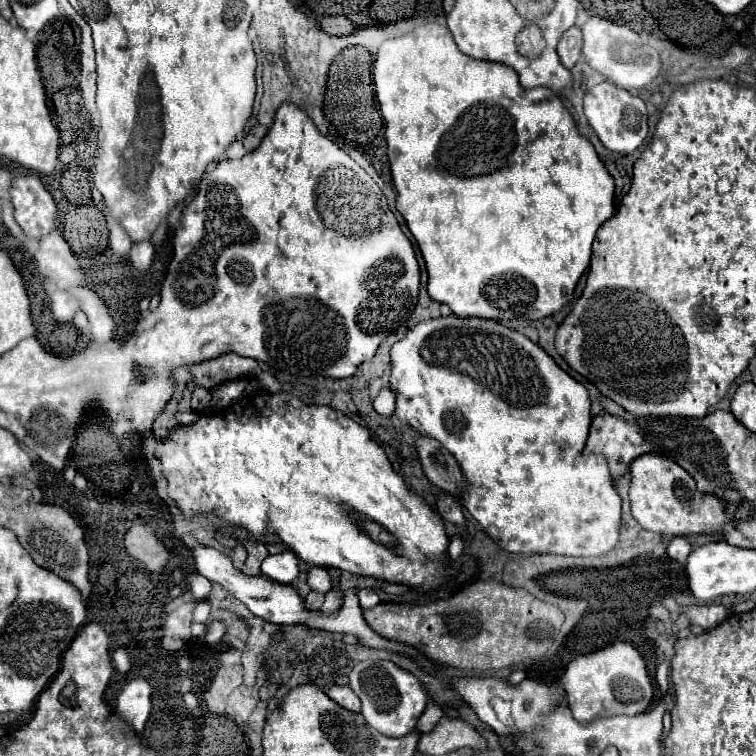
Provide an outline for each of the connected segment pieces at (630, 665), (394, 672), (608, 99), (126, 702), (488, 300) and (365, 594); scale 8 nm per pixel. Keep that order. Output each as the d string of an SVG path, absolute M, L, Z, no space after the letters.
M616 641L604 647L604 651L594 651L572 659L564 671L562 685L566 689L572 715L580 723L588 723L598 715L644 713L654 695L642 655L626 641Z
M360 661L350 671L350 687L360 695L366 723L388 737L404 737L410 733L428 701L428 693L420 681L412 673L396 667L392 661Z
M602 81L586 93L584 113L588 117L588 123L596 131L598 139L602 141L602 145L614 153L620 153L620 155L634 153L648 135L646 103L638 95L632 95L610 81Z
M136 677L134 691L134 679L128 681L116 699L116 715L140 735L150 717L150 711L152 711L152 685L144 677Z
M426 23L412 33L388 39L374 61L374 85L376 99L384 117L385 139L388 143L388 161L396 187L396 209L402 213L410 233L414 235L428 269L428 295L446 303L452 313L460 317L486 317L486 319L542 319L560 311L572 299L574 287L580 275L590 263L590 247L596 231L614 213L614 179L600 161L588 137L578 133L578 127L564 107L562 97L546 87L524 89L518 83L518 75L512 67L492 61L476 61L458 51L456 41L448 27L438 23Z
M362 589L362 591L358 593L358 599L360 599L360 607L362 607L362 609L370 609L370 607L374 607L376 603L380 603L380 599L378 599L378 595L376 595L374 589Z

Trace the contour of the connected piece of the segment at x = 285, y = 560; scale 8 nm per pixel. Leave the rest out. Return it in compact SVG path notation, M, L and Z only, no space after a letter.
M284 551L278 555L270 555L264 559L264 575L280 581L280 583L292 583L300 575L298 567L298 557L294 551Z

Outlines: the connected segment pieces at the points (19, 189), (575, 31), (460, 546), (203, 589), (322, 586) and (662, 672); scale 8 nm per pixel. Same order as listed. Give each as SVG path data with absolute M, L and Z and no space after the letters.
M38 175L16 177L10 185L14 217L22 231L40 241L56 229L56 203Z
M570 27L560 43L558 43L558 55L560 55L560 61L566 69L572 69L576 65L576 61L580 59L582 55L582 33L580 33L580 27Z
M460 534L455 535L451 538L450 545L448 547L448 551L446 555L452 561L457 560L461 555L465 548L465 540Z
M188 573L188 575L184 575L184 581L188 585L188 591L196 599L204 599L210 593L210 589L212 589L212 583L206 577L202 577L200 573Z
M311 566L307 570L307 582L313 591L318 593L327 593L332 588L331 577L325 569L320 569L319 566Z
M661 662L657 668L656 680L660 687L663 697L667 694L667 691L669 689L668 676L669 666L666 664L666 662Z

